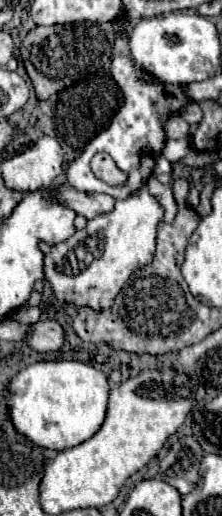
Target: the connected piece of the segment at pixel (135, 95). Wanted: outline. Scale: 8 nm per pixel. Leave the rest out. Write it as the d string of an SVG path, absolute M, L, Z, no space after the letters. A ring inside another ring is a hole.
M126 55L112 57L110 73L112 73L114 81L118 83L120 91L124 91L124 103L116 109L110 125L104 131L100 131L74 159L68 161L64 183L78 191L84 191L84 193L106 193L118 201L118 199L126 199L126 197L130 197L130 193L136 193L138 189L142 189L146 179L152 175L156 159L162 155L162 149L164 149L162 145L166 143L166 121L170 121L170 117L176 117L178 113L182 113L184 107L190 103L190 97L184 91L184 87L178 87L178 97L176 97L166 89L164 83L152 83L152 77L146 71L142 71L140 67L136 67L132 63L132 59L128 59ZM102 151L108 153L116 161L120 171L128 173L130 179L126 185L112 187L112 185L100 181L92 173L90 159Z

